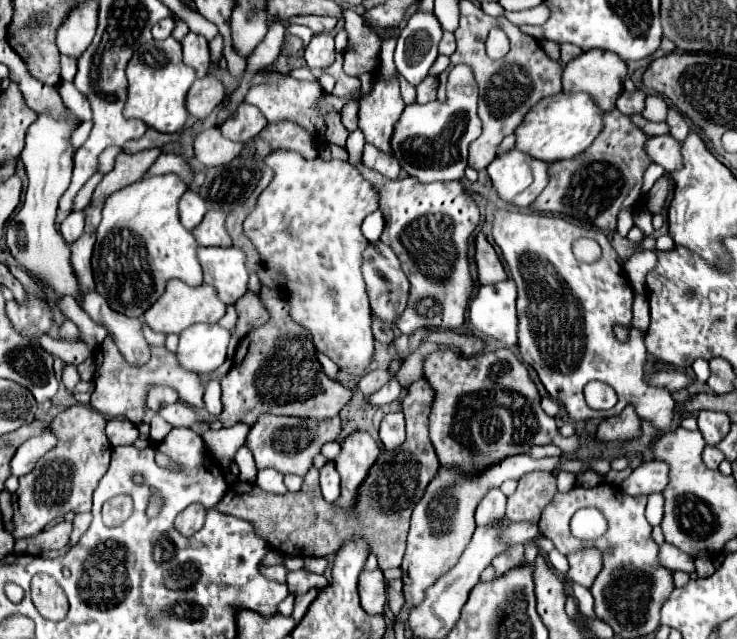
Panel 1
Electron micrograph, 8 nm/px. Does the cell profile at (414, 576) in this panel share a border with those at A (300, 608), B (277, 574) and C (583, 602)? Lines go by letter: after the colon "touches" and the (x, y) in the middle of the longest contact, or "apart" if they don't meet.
A: apart
B: apart
C: apart

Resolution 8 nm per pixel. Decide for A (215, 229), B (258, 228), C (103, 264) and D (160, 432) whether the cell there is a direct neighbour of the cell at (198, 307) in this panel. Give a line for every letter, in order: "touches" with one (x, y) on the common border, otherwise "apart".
A: apart
B: apart
C: touches (164, 290)
D: apart

